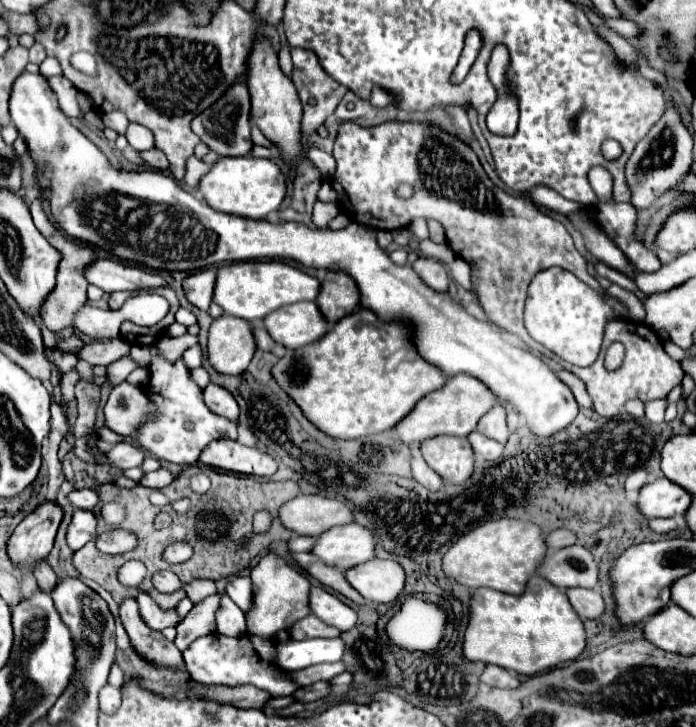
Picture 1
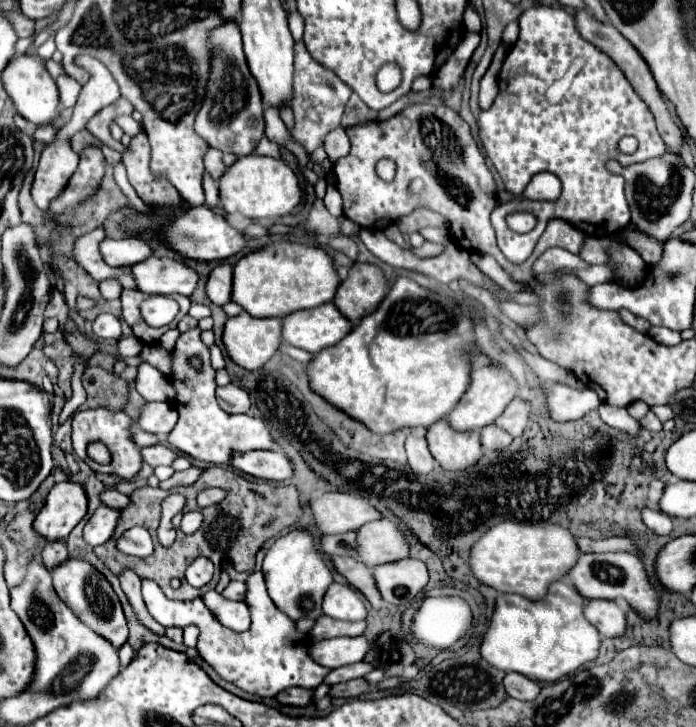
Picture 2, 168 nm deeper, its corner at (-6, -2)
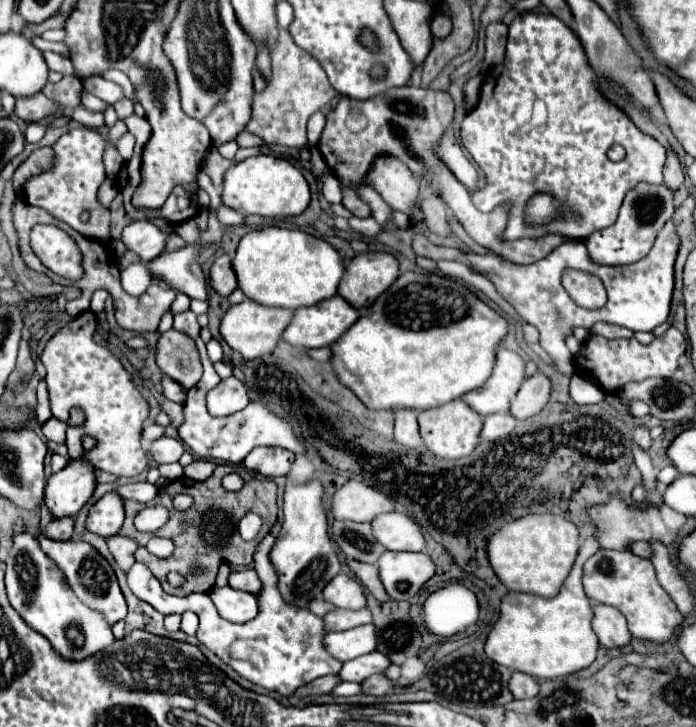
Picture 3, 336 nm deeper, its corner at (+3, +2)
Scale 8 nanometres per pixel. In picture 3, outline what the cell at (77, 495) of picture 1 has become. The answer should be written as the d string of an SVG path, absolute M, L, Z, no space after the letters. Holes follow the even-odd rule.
M133 482L133 484L125 484L125 486L119 486L117 492L125 498L131 498L131 500L137 500L137 502L151 502L155 496L157 496L157 486L149 484L149 482Z

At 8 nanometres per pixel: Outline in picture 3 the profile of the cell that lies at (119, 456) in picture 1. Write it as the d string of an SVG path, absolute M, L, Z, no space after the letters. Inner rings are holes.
M159 438L153 442L151 454L159 464L167 464L167 462L179 462L179 458L187 452L187 448L181 444L181 440L175 438Z

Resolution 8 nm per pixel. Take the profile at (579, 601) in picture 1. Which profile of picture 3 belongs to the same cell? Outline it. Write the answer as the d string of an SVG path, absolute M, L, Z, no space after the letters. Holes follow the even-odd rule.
M595 604L593 608L595 618L593 618L593 630L605 648L625 648L631 642L631 632L627 628L625 616L605 604Z

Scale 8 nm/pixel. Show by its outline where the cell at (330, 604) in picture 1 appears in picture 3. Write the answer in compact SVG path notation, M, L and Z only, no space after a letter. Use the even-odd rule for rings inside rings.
M337 574L323 590L323 598L337 608L349 608L359 610L367 604L367 592L365 586L349 574Z

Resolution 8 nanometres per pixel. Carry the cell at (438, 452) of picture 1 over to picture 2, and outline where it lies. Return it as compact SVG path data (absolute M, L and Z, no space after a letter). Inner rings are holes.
M444 418L434 422L428 428L426 440L428 440L428 448L434 456L434 460L444 470L450 470L450 472L466 470L466 468L474 466L482 456L480 432L478 430L456 432L448 426L448 422Z

